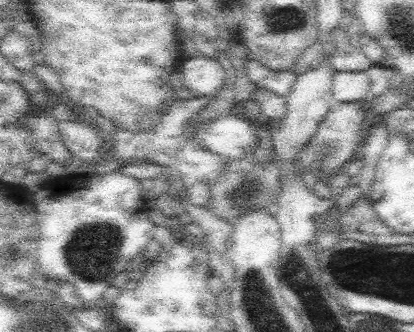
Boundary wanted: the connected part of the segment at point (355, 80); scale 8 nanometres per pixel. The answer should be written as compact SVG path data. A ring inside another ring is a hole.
M367 71L336 72L332 80L331 108L337 108L347 102L365 100L370 89Z

